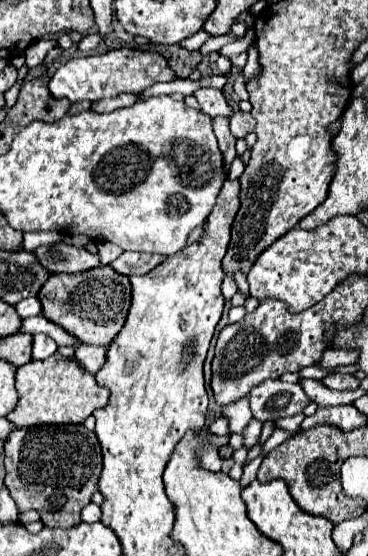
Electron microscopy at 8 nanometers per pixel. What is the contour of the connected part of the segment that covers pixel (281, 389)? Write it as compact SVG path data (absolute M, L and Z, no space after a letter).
M279 379L263 381L249 393L251 413L263 423L303 413L309 401L299 383L283 383Z

